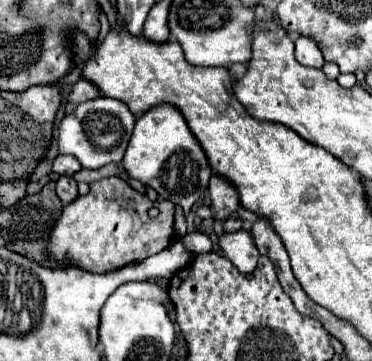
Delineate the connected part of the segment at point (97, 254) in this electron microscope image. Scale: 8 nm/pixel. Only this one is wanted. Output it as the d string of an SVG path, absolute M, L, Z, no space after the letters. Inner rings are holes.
M118 176L102 178L90 184L86 196L70 202L54 224L48 242L48 254L54 260L70 258L88 272L108 272L164 250L174 240L174 204L168 200L152 202L146 194L136 192ZM156 206L160 214L150 218L146 210Z

